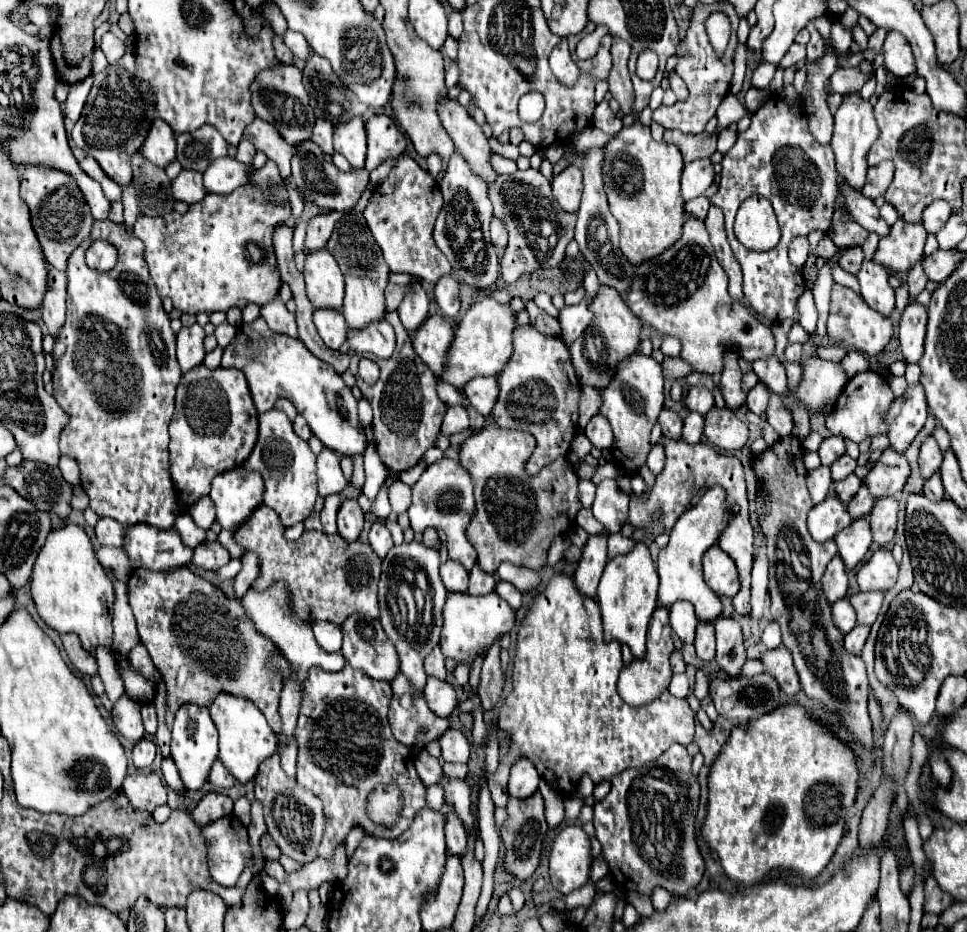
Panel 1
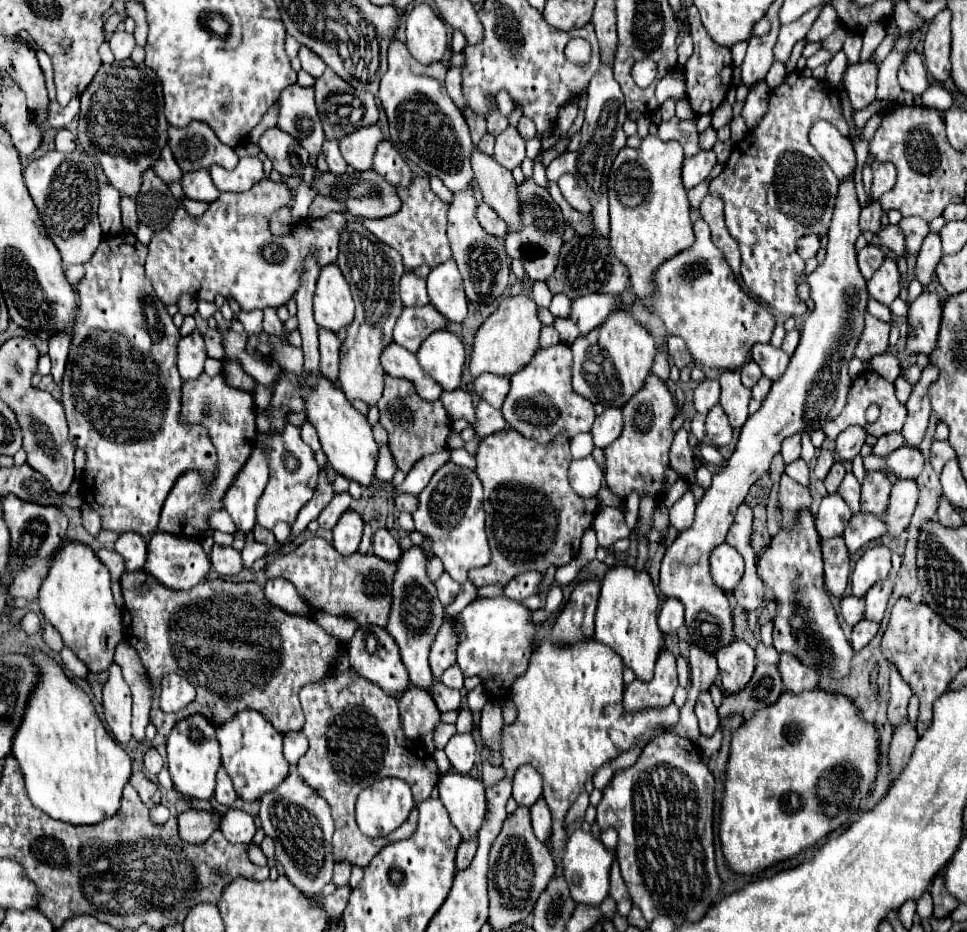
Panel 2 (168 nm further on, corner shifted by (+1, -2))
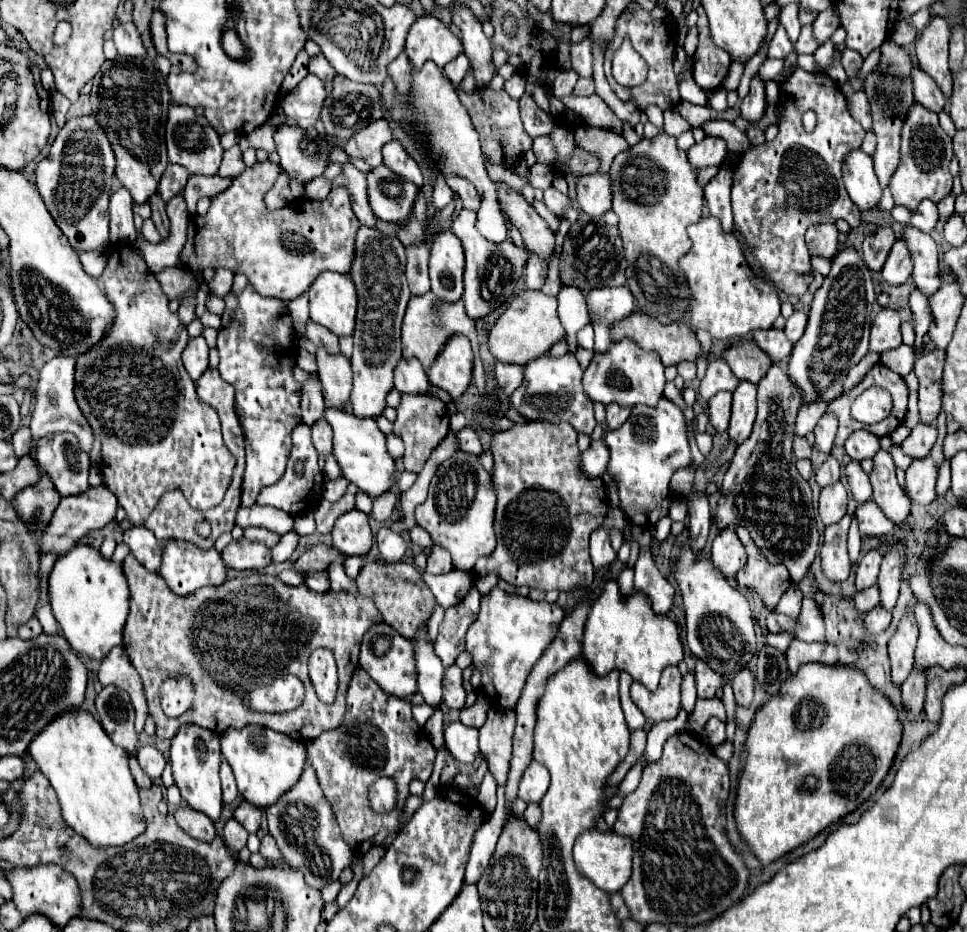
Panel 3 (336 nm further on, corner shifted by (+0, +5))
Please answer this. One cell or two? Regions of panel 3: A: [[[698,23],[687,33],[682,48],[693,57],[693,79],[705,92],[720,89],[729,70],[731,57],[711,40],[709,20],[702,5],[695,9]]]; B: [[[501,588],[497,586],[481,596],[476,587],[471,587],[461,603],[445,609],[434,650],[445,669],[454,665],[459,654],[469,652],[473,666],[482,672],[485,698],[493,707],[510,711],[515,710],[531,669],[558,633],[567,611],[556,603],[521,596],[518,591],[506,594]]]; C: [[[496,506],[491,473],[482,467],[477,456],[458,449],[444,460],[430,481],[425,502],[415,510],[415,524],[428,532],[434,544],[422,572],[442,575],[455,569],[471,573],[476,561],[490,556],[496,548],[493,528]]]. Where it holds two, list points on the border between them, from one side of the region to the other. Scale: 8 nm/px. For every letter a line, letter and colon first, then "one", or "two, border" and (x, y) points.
A: two, border (696, 26), (697, 45), (692, 54), (693, 56)
B: two, border (481, 596), (476, 617), (464, 634), (465, 649)
C: two, border (434, 545), (444, 548), (449, 553), (453, 568)

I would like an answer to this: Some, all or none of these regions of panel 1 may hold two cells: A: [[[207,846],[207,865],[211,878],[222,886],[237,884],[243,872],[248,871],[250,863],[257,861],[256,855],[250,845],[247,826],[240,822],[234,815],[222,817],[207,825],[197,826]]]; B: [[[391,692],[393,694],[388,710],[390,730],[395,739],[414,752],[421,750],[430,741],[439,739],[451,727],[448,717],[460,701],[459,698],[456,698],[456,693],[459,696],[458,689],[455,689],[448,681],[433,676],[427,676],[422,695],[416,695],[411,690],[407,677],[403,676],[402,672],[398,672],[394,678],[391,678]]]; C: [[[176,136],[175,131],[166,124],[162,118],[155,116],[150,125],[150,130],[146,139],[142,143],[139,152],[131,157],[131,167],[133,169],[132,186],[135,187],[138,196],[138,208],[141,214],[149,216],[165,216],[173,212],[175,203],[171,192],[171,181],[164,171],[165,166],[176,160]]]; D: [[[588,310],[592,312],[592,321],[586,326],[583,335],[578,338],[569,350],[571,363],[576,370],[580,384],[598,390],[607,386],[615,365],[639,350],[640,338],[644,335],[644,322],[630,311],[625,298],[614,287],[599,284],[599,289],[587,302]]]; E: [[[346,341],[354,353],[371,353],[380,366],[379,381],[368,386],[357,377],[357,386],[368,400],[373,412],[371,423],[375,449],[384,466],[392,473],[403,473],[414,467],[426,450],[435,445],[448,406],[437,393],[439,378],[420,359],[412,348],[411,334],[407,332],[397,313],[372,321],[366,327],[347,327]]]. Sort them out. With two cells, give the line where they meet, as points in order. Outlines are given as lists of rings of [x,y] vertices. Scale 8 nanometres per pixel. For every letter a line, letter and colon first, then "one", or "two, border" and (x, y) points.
A: one
B: two, border (422, 694), (427, 706), (434, 713), (447, 718)
C: two, border (139, 152), (151, 161), (163, 168)
D: one
E: two, border (385, 317), (385, 320), (394, 330), (395, 346), (392, 354), (387, 358), (378, 358)

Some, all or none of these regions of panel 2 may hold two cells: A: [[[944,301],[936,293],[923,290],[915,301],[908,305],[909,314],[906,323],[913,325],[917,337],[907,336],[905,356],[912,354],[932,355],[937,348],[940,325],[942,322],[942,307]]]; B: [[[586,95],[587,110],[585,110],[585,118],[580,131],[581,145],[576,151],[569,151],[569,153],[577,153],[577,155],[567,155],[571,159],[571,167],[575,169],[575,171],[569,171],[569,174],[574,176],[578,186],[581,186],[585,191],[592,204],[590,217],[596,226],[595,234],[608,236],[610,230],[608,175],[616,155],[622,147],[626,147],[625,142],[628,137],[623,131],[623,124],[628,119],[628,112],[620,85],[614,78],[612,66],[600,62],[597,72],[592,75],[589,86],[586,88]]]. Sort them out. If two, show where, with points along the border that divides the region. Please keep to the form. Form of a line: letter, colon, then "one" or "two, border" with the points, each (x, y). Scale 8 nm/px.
A: one
B: one

